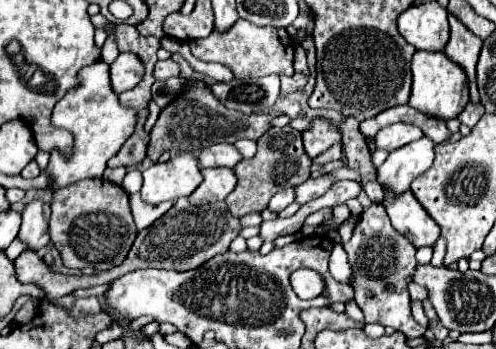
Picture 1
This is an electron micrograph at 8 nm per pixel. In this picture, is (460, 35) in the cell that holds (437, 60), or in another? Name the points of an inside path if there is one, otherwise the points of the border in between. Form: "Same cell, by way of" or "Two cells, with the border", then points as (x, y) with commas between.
Two cells, with the border (444, 51), (445, 55), (447, 55), (449, 59), (454, 60), (455, 63), (458, 63), (465, 70), (470, 87), (470, 102)

